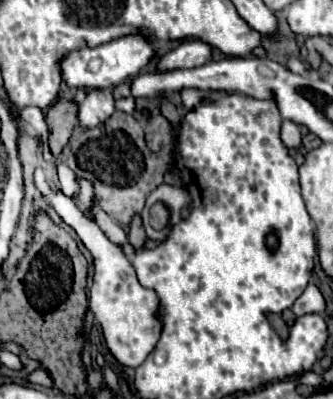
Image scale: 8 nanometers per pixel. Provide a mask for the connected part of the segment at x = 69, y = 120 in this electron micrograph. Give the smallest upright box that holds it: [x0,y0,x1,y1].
[45,97,77,155]

